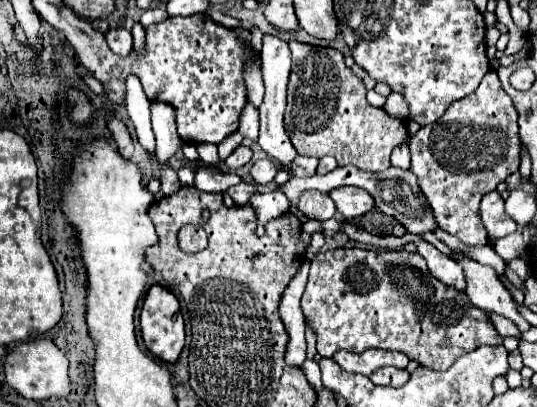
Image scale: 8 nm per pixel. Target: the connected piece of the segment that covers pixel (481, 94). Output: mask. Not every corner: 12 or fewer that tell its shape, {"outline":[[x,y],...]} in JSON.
{"outline":[[490,70],[410,138],[442,230],[486,246],[480,200],[520,166]]}

